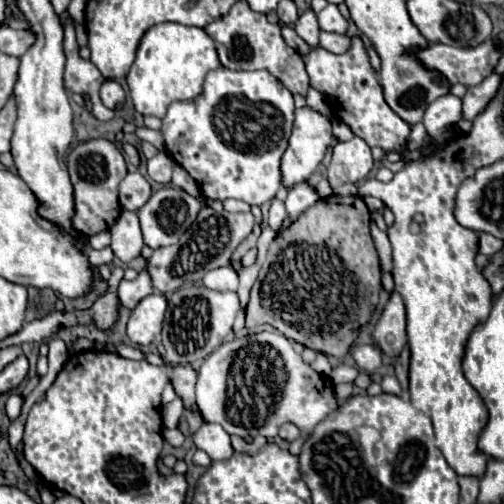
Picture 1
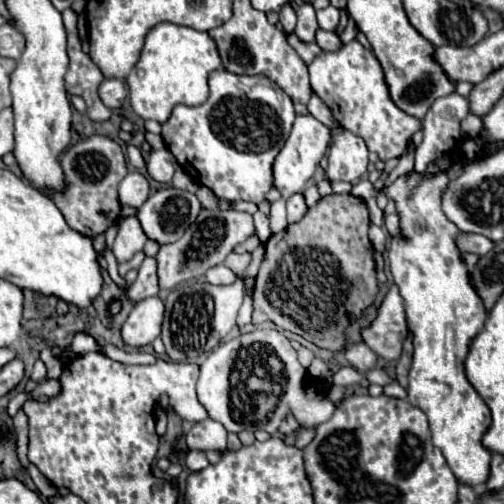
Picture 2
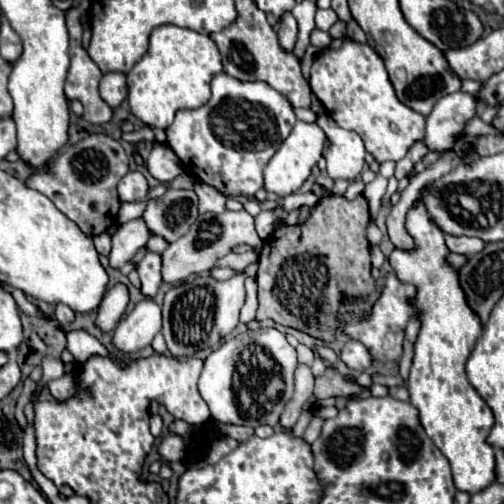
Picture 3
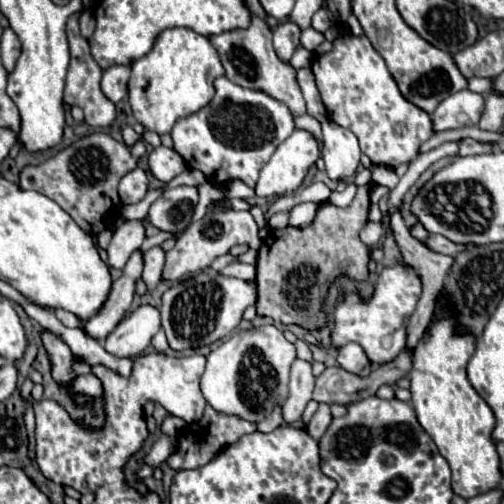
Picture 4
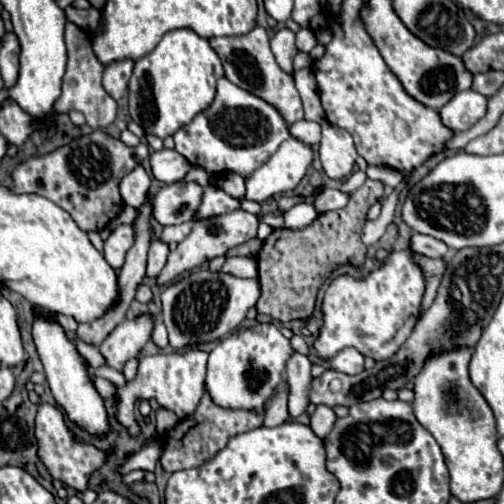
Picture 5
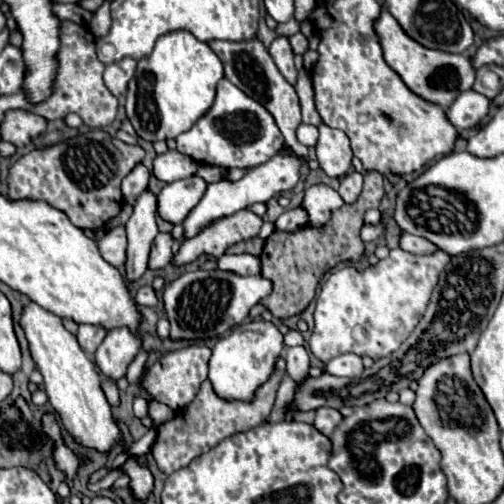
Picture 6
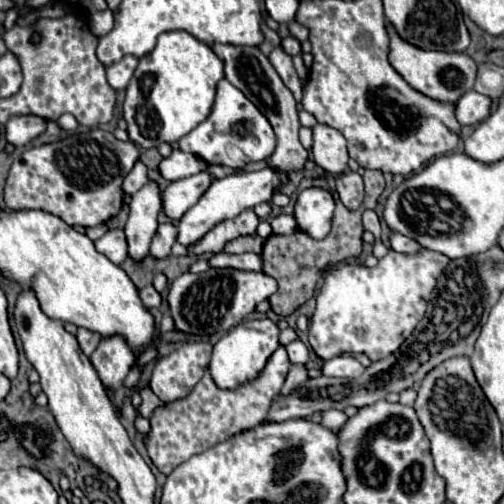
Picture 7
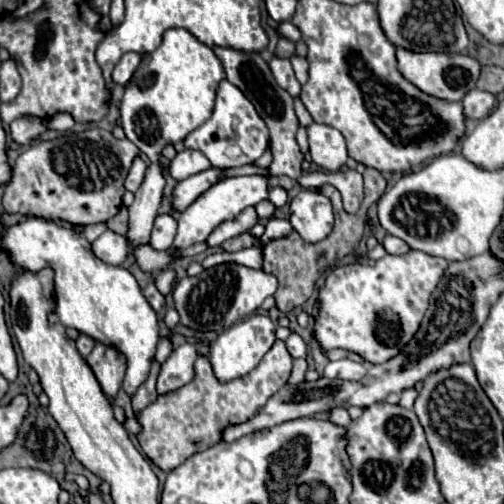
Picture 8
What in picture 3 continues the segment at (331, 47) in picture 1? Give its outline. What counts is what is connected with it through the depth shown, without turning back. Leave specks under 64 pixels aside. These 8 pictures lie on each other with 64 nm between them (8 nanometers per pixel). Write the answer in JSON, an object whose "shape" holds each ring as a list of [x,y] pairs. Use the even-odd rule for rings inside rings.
{"shape":[[[312,30],[312,36],[310,36],[310,44],[316,46],[316,48],[326,48],[330,44],[330,36],[328,32],[322,32],[322,30]]]}

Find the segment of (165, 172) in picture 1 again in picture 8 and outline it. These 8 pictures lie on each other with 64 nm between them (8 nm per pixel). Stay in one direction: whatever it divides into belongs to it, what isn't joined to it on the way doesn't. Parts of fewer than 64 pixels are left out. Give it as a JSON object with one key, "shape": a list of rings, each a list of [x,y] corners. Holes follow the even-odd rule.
{"shape":[[[184,150],[178,152],[176,158],[170,162],[170,174],[176,180],[186,180],[192,174],[208,170],[212,164],[200,150]]]}

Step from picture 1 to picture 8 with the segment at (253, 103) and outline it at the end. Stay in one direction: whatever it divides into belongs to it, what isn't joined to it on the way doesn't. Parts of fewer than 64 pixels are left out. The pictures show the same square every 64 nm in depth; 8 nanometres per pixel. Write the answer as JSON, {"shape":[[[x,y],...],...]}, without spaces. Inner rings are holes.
{"shape":[[[222,80],[218,86],[216,104],[214,104],[214,112],[210,120],[204,122],[194,132],[190,132],[184,140],[186,148],[200,150],[212,162],[212,166],[218,166],[218,168],[234,168],[234,166],[252,164],[264,154],[268,142],[270,142],[270,136],[268,136],[268,128],[264,120],[258,116],[252,102],[228,80]]]}

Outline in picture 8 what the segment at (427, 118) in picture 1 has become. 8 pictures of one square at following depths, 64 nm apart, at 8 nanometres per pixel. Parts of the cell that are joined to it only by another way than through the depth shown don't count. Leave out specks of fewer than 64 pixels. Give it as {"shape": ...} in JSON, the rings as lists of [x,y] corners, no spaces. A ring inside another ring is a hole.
{"shape":[[[474,88],[462,100],[464,114],[466,114],[466,118],[484,118],[492,110],[494,102],[496,102],[496,96],[494,94],[486,92],[486,90]]]}

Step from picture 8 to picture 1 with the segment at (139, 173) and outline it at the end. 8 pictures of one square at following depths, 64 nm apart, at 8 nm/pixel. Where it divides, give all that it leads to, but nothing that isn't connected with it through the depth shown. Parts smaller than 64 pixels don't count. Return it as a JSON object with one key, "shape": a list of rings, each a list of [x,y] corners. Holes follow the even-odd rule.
{"shape":[[[132,172],[120,182],[120,206],[124,210],[136,212],[148,202],[148,198],[150,198],[150,184],[142,174]]]}

